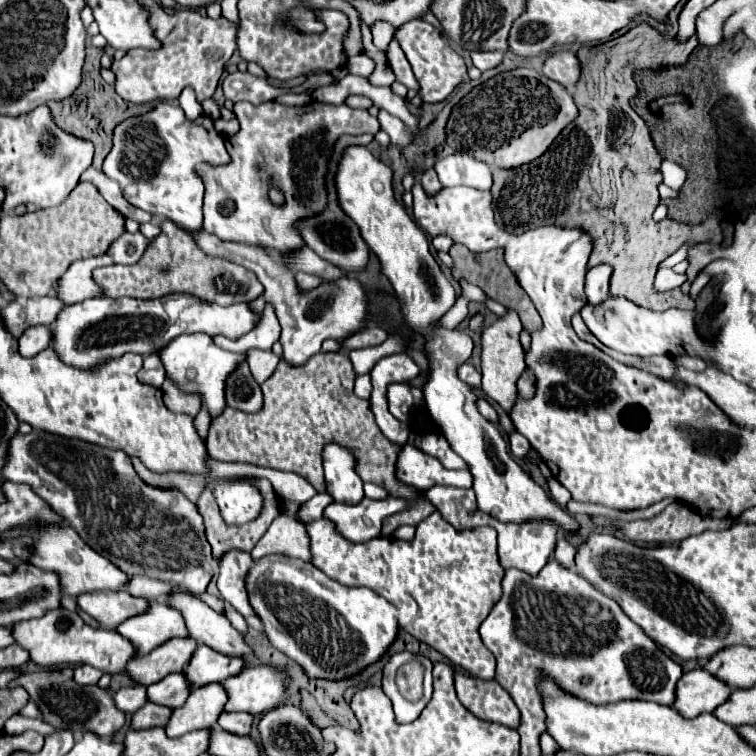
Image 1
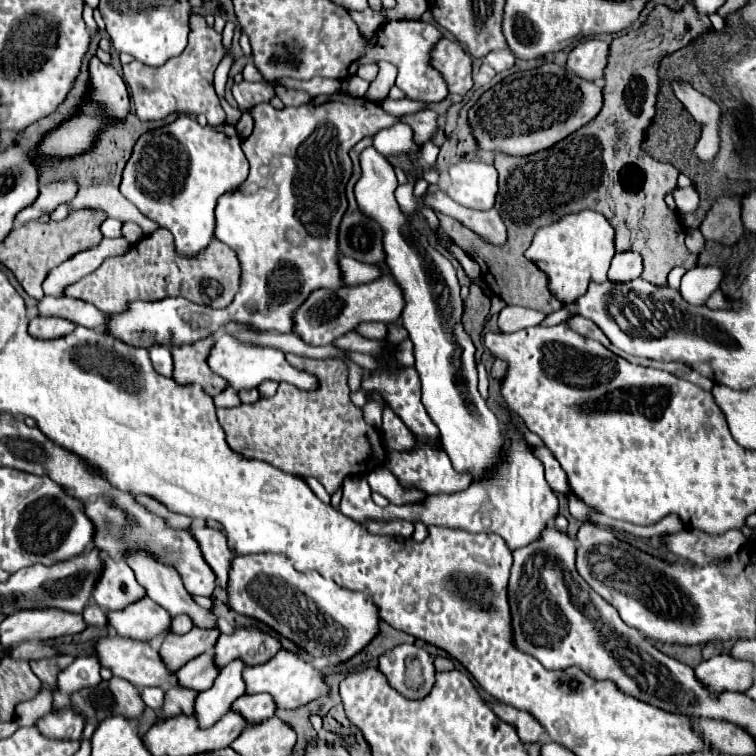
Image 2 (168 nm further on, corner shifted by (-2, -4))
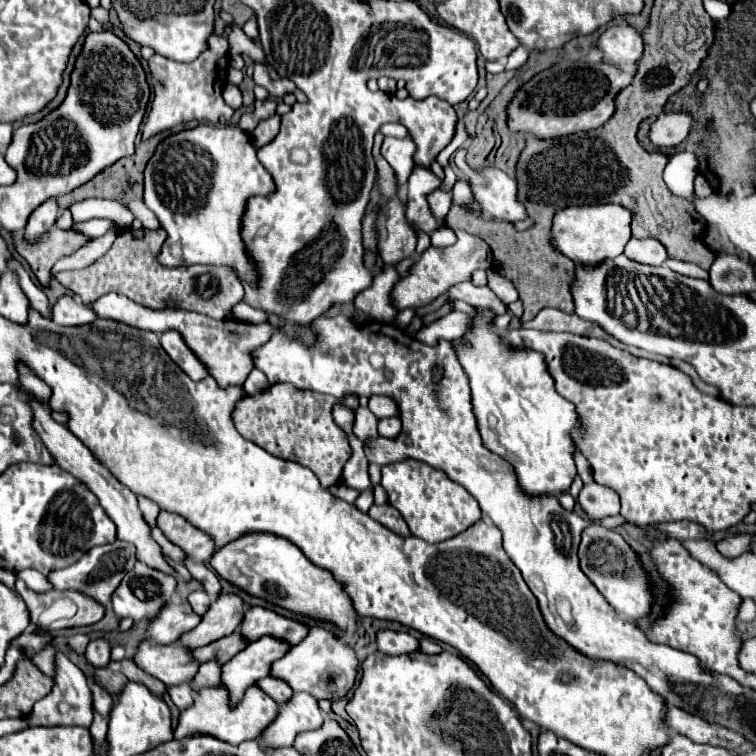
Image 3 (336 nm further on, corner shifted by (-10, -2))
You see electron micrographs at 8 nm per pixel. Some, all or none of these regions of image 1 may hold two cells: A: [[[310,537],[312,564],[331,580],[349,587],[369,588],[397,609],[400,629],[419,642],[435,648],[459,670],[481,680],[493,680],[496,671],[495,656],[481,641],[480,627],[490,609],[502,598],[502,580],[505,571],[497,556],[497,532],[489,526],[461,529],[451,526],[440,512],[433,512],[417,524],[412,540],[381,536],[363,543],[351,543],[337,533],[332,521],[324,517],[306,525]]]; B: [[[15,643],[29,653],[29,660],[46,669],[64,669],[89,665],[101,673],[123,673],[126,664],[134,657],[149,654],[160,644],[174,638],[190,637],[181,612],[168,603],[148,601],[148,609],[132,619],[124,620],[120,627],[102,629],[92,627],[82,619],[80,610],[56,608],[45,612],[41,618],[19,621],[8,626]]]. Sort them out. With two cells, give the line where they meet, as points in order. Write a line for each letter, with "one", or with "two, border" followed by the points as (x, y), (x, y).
A: one
B: two, border (113, 630), (116, 630), (134, 645), (136, 656)

